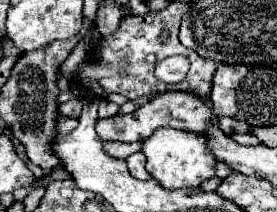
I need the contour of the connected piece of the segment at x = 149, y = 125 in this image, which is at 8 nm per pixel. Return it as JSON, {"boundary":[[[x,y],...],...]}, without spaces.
{"boundary":[[[165,92],[155,96],[149,104],[141,106],[139,110],[131,112],[131,114],[117,114],[113,118],[97,118],[95,122],[95,130],[97,136],[101,140],[119,140],[119,142],[141,142],[147,136],[151,136],[157,128],[161,126],[169,126],[169,128],[177,128],[177,130],[191,130],[191,132],[203,132],[207,128],[211,128],[211,116],[213,116],[213,106],[211,100],[203,100],[199,96],[195,96],[193,92]]]}

